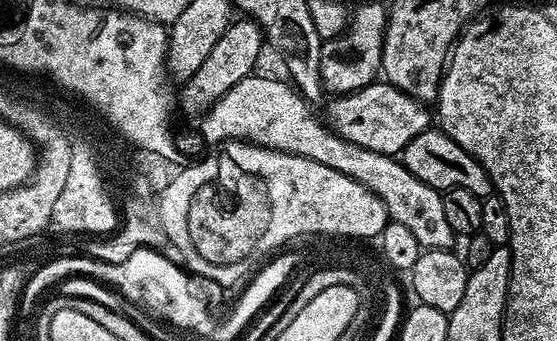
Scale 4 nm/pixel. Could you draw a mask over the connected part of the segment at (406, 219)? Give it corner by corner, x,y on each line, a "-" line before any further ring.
252,73
218,100
212,108
200,116
201,131
213,145
230,141
244,141
249,145
264,147
266,151
282,151
288,155
307,157
359,181
379,201
383,201
386,216
392,222
404,225
411,237
419,241
426,251
448,251
454,246
455,234
443,209
444,194
431,185
419,181
415,173
405,168
400,158
372,152
361,145
352,144
332,132
320,118
312,115
310,104
284,78
268,79
260,73

